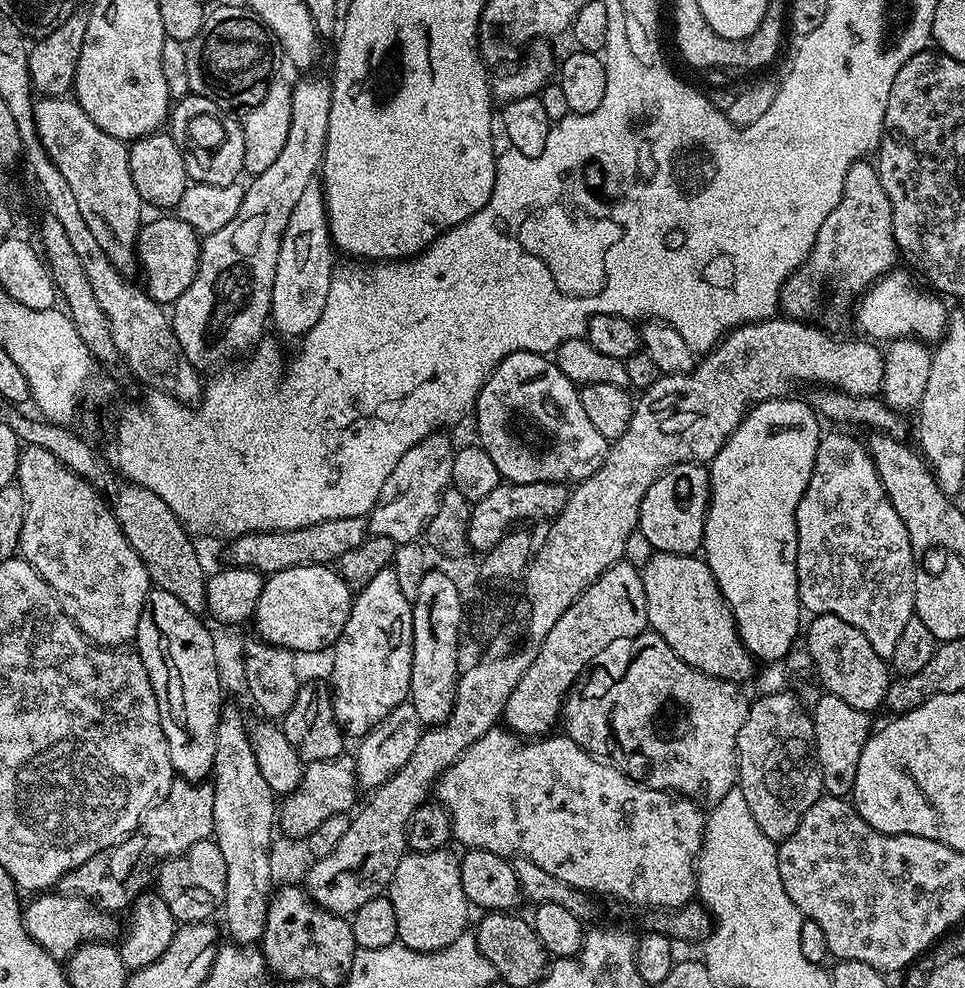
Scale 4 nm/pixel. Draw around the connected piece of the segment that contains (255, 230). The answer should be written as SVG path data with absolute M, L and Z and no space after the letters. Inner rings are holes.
M312 74L301 75L304 77L300 81L297 79L292 85L290 134L286 134L286 146L282 146L282 154L278 154L278 159L270 166L268 172L251 177L252 185L249 183L244 189L242 206L238 206L238 214L234 214L234 218L230 218L230 222L226 222L222 230L218 230L203 241L200 266L194 282L177 298L176 303L171 305L173 334L176 336L183 359L188 359L193 364L189 364L193 369L212 368L219 360L224 360L243 348L251 349L261 339L259 336L264 332L264 323L269 323L272 311L272 297L269 293L274 286L274 274L278 266L278 254L286 222L294 206L298 206L302 190L306 190L306 186L313 183L315 176L312 175L315 172L317 175L321 171L324 147L328 141L332 85L327 79L319 80L316 76L308 75Z

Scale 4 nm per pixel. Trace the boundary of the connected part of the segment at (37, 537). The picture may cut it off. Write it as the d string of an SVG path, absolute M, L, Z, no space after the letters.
M29 447L21 451L16 475L25 496L19 555L52 587L62 610L88 641L113 650L131 645L150 591L150 579L142 558L138 558L130 546L109 501L104 501L89 481L72 472L50 450Z

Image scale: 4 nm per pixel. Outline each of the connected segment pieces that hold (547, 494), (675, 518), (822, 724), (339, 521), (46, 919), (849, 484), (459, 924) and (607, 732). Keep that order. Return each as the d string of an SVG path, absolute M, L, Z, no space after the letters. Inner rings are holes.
M539 480L533 484L513 484L511 482L501 482L497 488L490 490L486 498L475 501L472 504L472 513L468 519L468 547L473 553L485 554L492 548L498 546L500 540L507 536L513 526L520 526L523 520L544 520L551 521L563 510L568 501L569 489L563 483L547 484Z
M676 464L668 468L646 490L646 498L642 498L640 507L640 523L638 530L646 534L646 539L656 552L669 552L675 556L690 556L701 551L704 542L706 517L710 503L710 472L703 464Z
M827 694L821 695L820 701L810 708L810 715L816 743L816 764L822 774L824 792L829 796L851 797L854 778L858 774L858 758L862 758L862 750L874 731L873 717L862 710L854 710L854 706L846 706L842 698Z
M363 516L334 518L298 530L245 532L243 536L237 536L229 543L232 545L228 548L228 556L235 567L252 568L261 574L281 572L294 566L332 566L338 558L342 558L342 554L346 554L346 550L362 546L362 542L367 540L369 535L368 521Z
M53 894L39 895L32 905L24 908L24 925L28 933L44 947L54 959L61 962L77 948L93 942L108 942L116 932L116 920L111 911L103 911L90 899L77 895Z
M832 430L825 431L820 438L820 445L816 451L816 461L814 470L810 474L810 482L798 502L796 511L796 594L798 604L804 608L808 614L819 614L822 616L837 616L842 618L842 622L850 622L862 634L866 634L866 639L870 646L874 646L874 654L878 654L883 660L891 661L894 654L894 646L898 643L898 637L906 627L906 622L914 615L914 605L916 603L916 589L914 587L918 575L918 560L912 550L912 543L908 537L908 531L904 525L904 520L898 516L898 510L894 508L886 490L880 481L880 474L872 461L872 454L868 451L865 441L855 440L852 436L847 436L847 431Z
M447 847L433 852L409 851L398 862L386 895L398 918L399 943L415 952L437 952L465 935L470 905L462 890L460 856Z
M645 630L633 640L610 642L564 698L563 731L597 758L607 758L621 772L650 788L683 794L688 798L705 796L709 802L724 797L738 784L738 730L748 717L749 701L730 680L720 680L678 658L657 632Z

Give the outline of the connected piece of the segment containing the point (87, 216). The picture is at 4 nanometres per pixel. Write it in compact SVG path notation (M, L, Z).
M44 96L34 104L36 135L48 156L62 170L62 178L70 182L70 190L78 202L78 214L88 225L106 258L125 278L138 272L138 241L140 239L140 208L142 201L134 190L128 161L129 145L106 134L82 110L75 99Z

